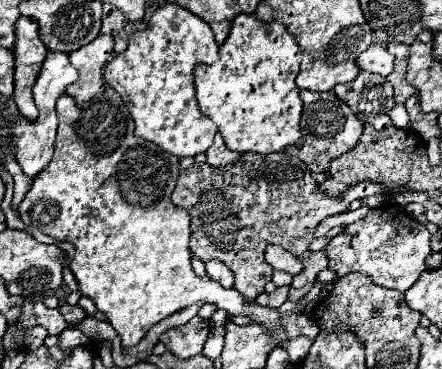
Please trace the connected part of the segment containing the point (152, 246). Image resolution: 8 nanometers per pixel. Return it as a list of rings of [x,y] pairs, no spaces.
[[[107,88],[101,96],[95,96],[79,106],[71,96],[63,94],[57,100],[57,118],[59,128],[55,138],[55,154],[49,166],[33,180],[31,190],[19,204],[19,214],[27,228],[37,228],[55,240],[65,240],[75,246],[75,256],[73,262],[69,262],[69,268],[77,278],[79,292],[89,296],[97,310],[107,316],[109,324],[121,336],[123,348],[139,344],[153,324],[201,300],[217,304],[217,308],[227,310],[231,316],[247,316],[251,324],[263,326],[265,332],[279,342],[279,346],[285,346],[289,338],[279,320],[285,312],[295,311],[299,302],[287,300],[279,308],[259,306],[257,302],[249,304],[249,300],[243,300],[235,288],[227,290],[221,284],[217,286],[217,282],[211,278],[203,280],[195,276],[189,250],[191,218],[183,208],[177,208],[171,202],[171,192],[181,172],[179,158],[157,148],[157,144],[135,136],[131,114],[121,96],[113,88]]]

